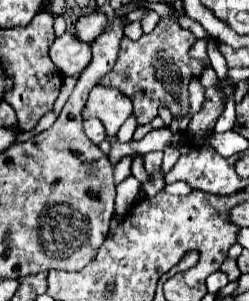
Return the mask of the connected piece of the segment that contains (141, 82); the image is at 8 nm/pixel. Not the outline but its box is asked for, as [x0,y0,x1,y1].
[100,17,204,125]

